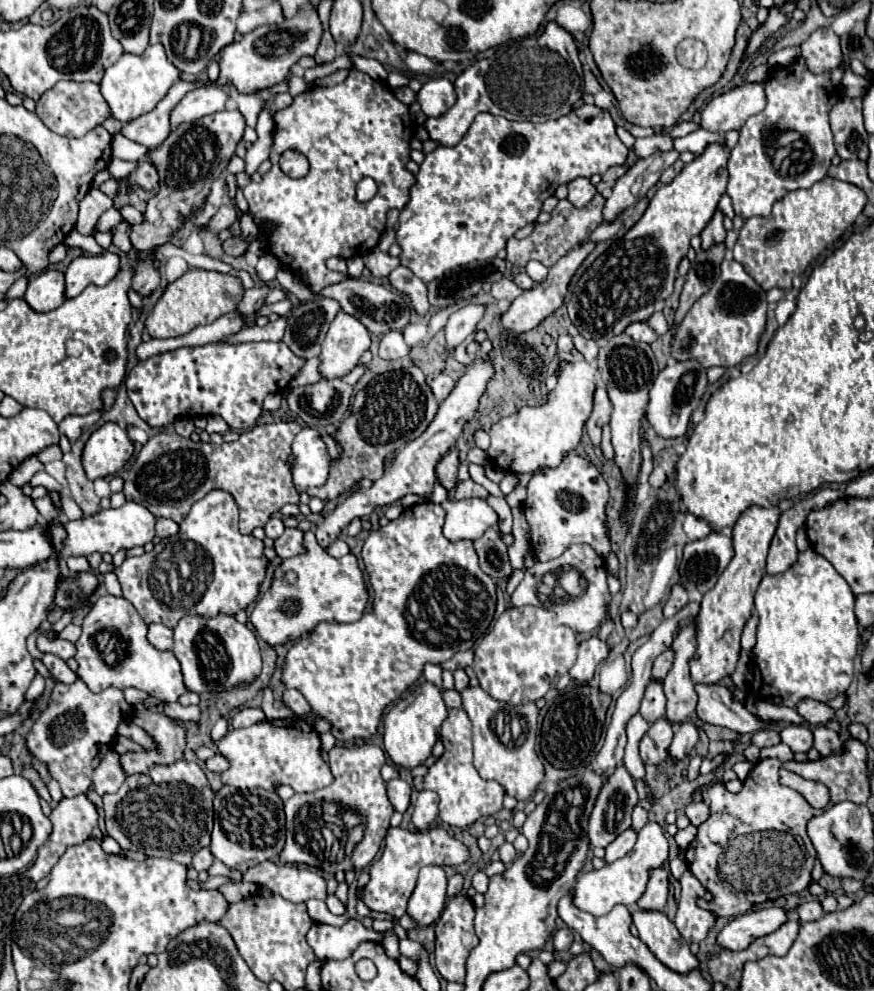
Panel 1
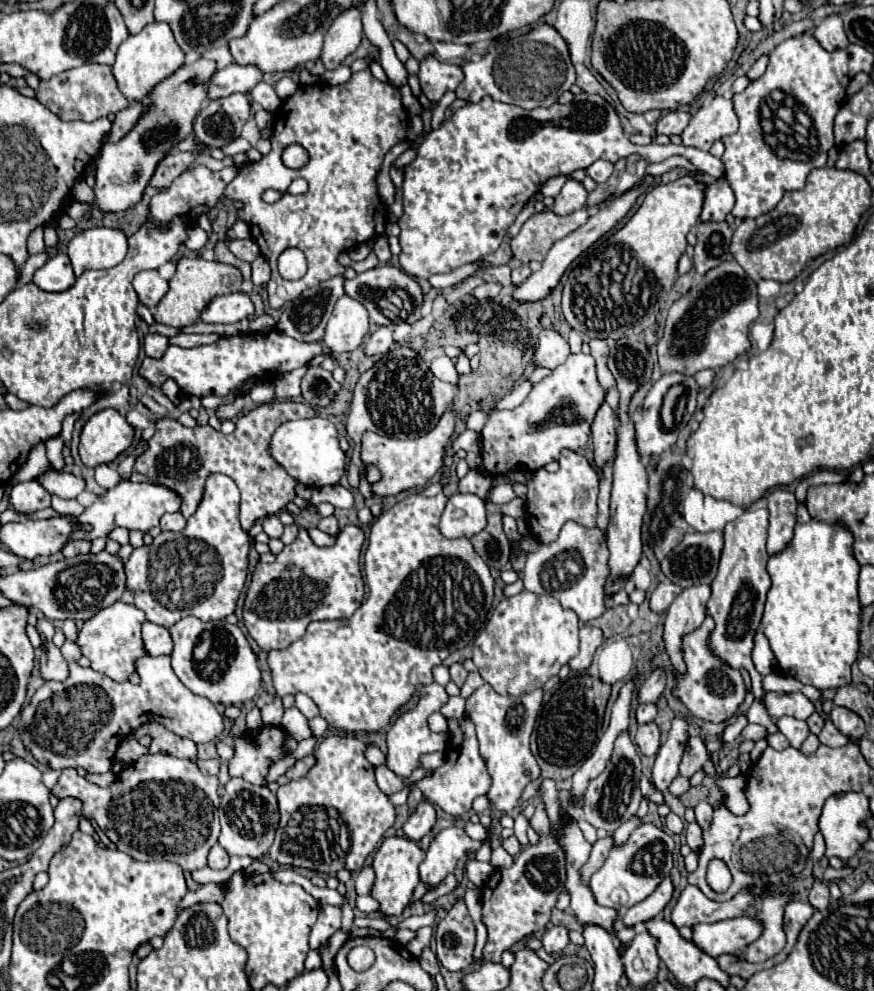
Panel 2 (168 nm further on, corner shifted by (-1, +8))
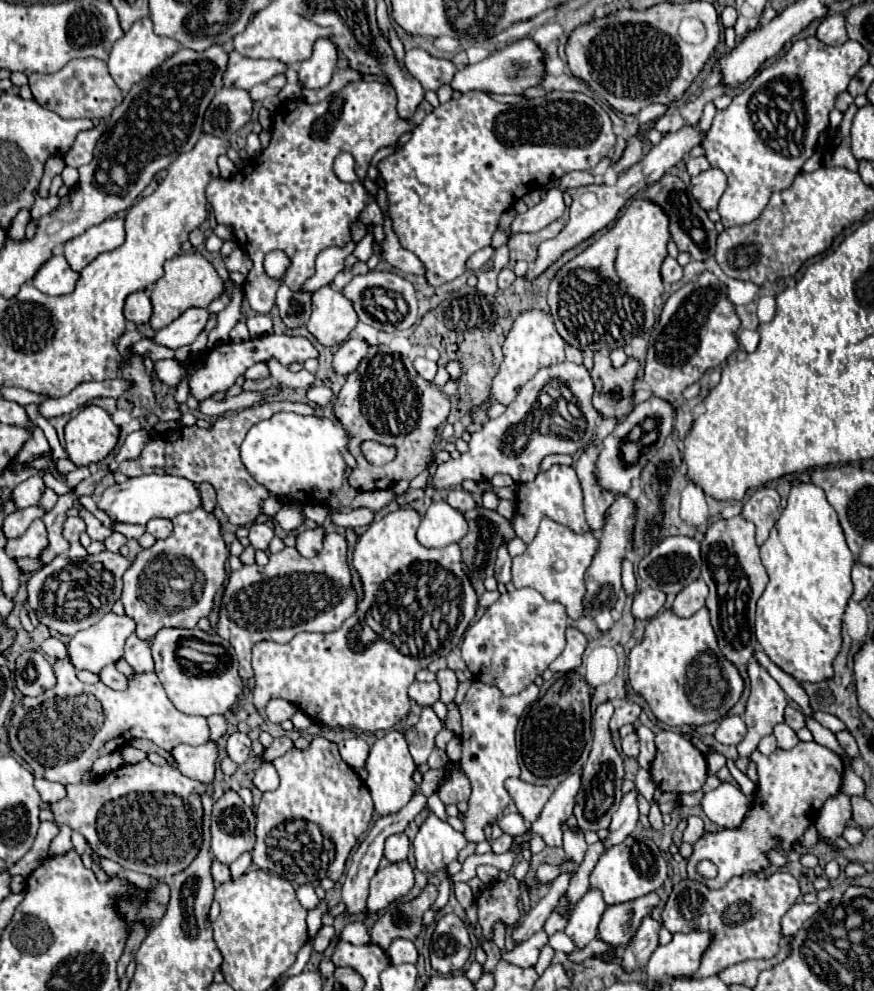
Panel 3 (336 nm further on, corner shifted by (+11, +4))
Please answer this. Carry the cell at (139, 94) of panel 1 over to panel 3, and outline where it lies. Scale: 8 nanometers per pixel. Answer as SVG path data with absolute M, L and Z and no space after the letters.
M144 17L140 21L136 21L132 25L132 29L128 33L124 33L122 39L118 39L110 51L110 59L108 59L108 71L110 77L114 79L114 83L122 89L128 91L134 83L138 83L140 79L148 77L156 67L160 67L166 59L170 59L176 51L180 49L180 45L174 39L168 37L160 37L152 31L152 21L150 17Z

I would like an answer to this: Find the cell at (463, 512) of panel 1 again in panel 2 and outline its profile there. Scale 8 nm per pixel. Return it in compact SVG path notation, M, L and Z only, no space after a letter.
M456 493L448 499L440 517L440 533L448 539L472 537L486 527L486 507L476 495Z

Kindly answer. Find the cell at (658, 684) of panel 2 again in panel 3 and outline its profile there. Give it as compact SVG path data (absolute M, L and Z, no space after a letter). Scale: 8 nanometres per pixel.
M634 701L622 703L620 707L616 707L616 711L614 711L614 715L612 715L610 729L612 729L612 731L618 731L624 723L634 723L634 721L640 717L640 713L642 713L642 709L640 709L638 703L634 703Z

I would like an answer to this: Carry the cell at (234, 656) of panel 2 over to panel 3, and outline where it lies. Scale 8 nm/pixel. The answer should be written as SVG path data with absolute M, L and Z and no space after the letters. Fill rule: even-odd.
M166 627L156 633L152 639L152 657L156 665L156 675L160 683L164 685L170 701L174 707L186 715L202 715L210 717L214 713L226 713L232 709L232 705L238 701L238 695L242 693L242 679L238 675L238 663L236 653L232 651L232 645L226 639L220 639L216 633L206 633L202 629L180 629L180 627ZM182 639L196 639L202 643L212 645L212 653L208 653L208 659L204 661L192 661L192 659L178 659L178 647Z

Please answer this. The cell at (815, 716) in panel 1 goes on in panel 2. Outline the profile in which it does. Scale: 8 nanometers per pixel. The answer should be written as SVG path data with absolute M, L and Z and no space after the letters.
M766 693L764 701L772 719L780 719L784 715L808 719L814 713L812 701L802 693Z

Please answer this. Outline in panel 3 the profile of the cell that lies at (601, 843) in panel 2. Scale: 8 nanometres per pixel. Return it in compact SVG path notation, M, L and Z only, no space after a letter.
M566 871L566 873L558 875L556 881L550 885L548 893L530 909L530 913L528 913L526 917L522 917L522 921L518 923L518 927L516 927L514 933L512 933L512 937L514 937L516 943L520 943L520 941L528 939L530 935L534 935L536 931L542 931L542 929L544 929L546 919L548 919L550 913L556 909L560 897L568 891L572 873L574 873L574 871Z

